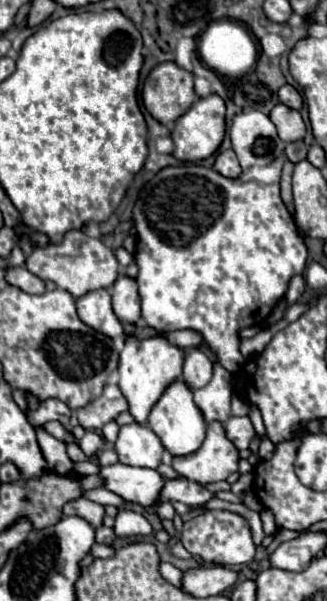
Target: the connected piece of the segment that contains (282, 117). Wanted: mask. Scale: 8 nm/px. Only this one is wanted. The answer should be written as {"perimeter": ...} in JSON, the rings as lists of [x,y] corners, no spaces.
{"perimeter":[[[279,103],[271,109],[269,117],[273,119],[273,123],[279,131],[279,137],[285,143],[291,143],[291,141],[297,141],[297,139],[305,137],[305,123],[303,123],[299,111],[293,111],[287,105]]]}

